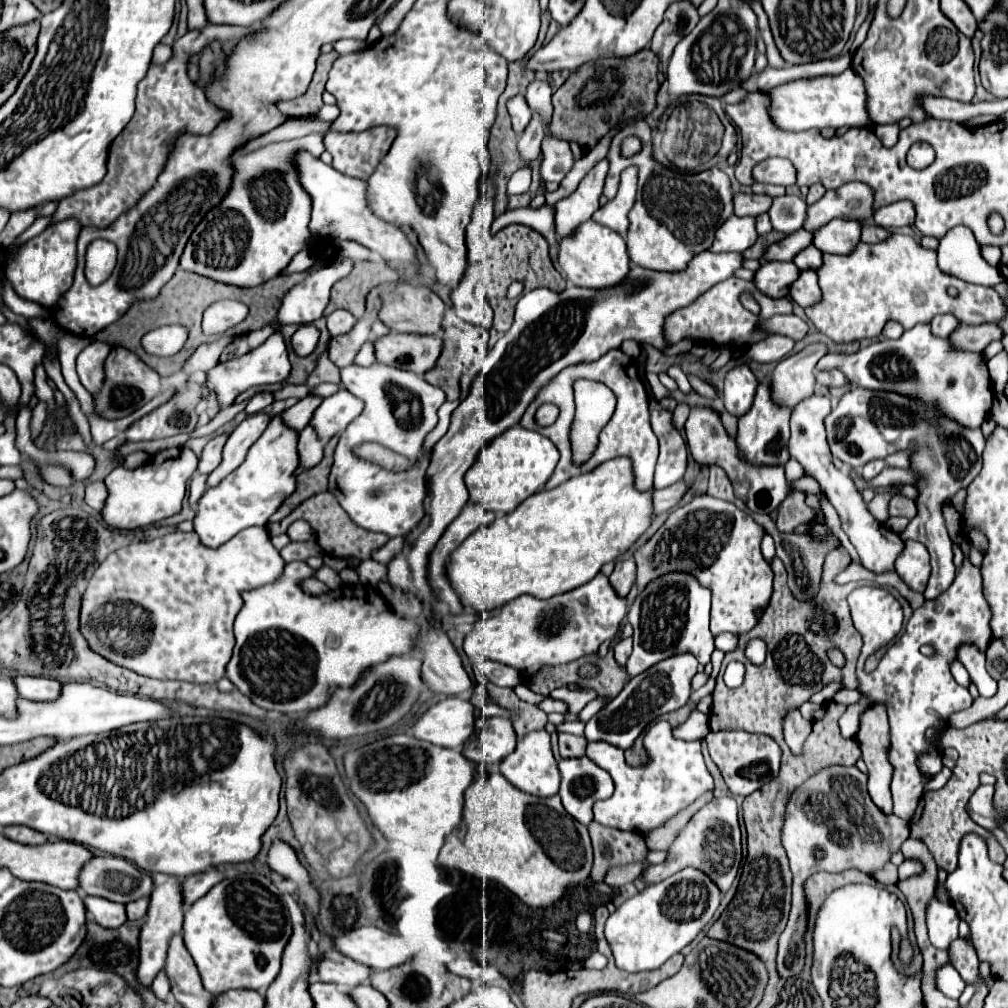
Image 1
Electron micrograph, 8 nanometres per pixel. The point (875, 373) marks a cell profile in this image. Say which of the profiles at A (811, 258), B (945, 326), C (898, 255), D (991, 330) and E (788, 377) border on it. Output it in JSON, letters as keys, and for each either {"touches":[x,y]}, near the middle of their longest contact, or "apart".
{"A":"apart","B":{"touches":[935,334]},"C":{"touches":[916,324]},"D":{"touches":[960,349]},"E":{"touches":[820,358]}}

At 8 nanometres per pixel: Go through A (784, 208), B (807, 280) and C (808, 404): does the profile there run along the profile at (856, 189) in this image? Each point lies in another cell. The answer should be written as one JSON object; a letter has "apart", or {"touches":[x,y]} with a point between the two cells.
{"A":{"touches":[805,216]},"B":"apart","C":"apart"}

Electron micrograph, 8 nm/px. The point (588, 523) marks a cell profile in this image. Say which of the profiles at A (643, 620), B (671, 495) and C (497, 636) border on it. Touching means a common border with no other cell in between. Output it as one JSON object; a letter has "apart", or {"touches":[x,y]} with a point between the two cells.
{"A":"apart","B":{"touches":[651,504]},"C":{"touches":[551,596]}}

